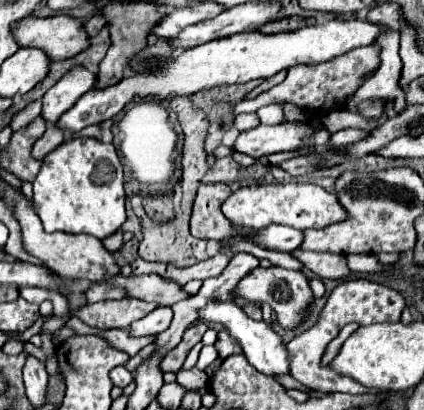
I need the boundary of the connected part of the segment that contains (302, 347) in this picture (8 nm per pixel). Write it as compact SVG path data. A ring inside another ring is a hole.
M346 278L338 282L338 286L328 294L326 306L320 310L318 322L294 336L288 344L288 360L290 360L290 374L300 380L304 386L320 390L320 392L348 392L348 394L364 394L372 392L378 394L380 390L366 390L358 386L358 382L346 382L342 376L330 372L328 368L320 368L320 358L326 348L326 344L342 330L342 326L356 322L356 324L376 324L376 322L400 322L402 310L406 308L406 300L400 292L386 288L380 282L368 280L368 278Z

